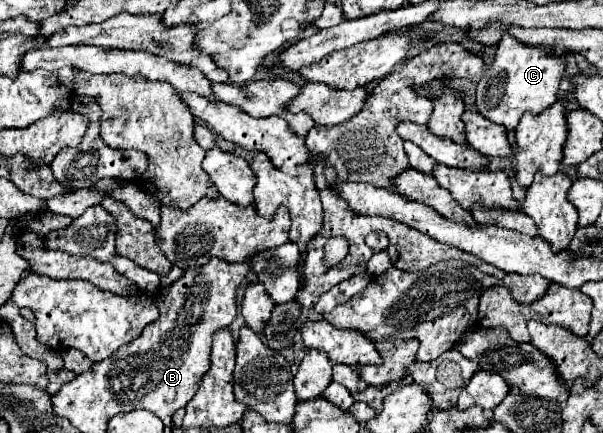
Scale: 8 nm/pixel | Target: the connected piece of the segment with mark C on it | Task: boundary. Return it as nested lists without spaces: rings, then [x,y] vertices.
[[[504,34],[494,64],[486,70],[476,88],[476,108],[486,118],[492,118],[496,124],[514,130],[524,112],[540,114],[540,110],[552,106],[558,98],[558,88],[566,72],[568,54],[552,56],[552,48],[538,48],[516,40],[510,34]]]

